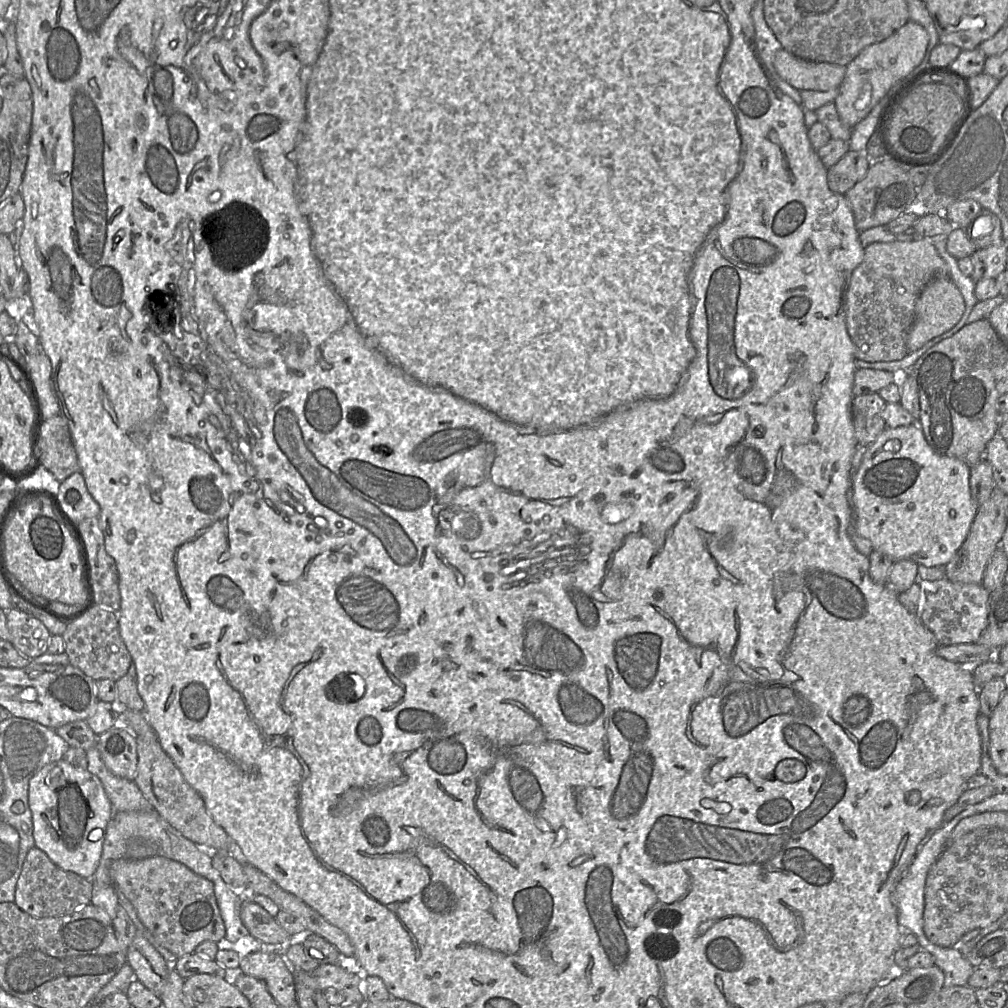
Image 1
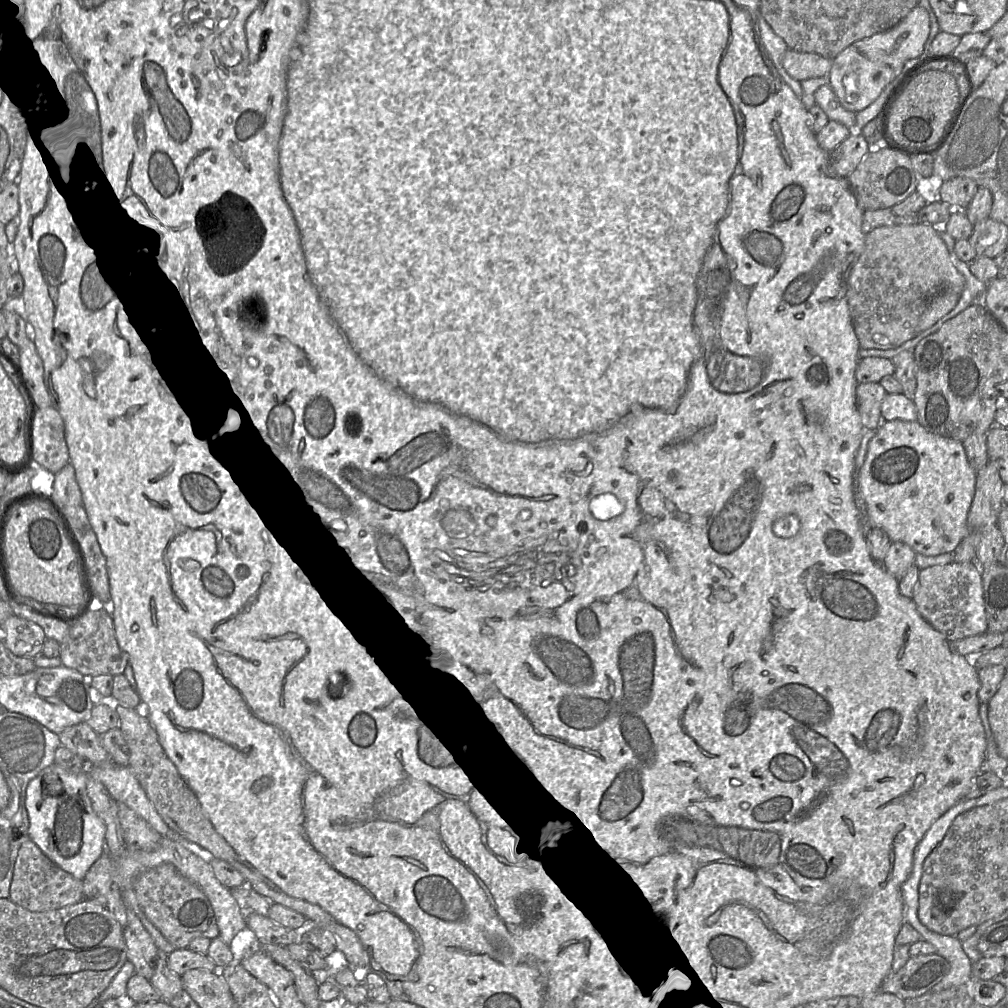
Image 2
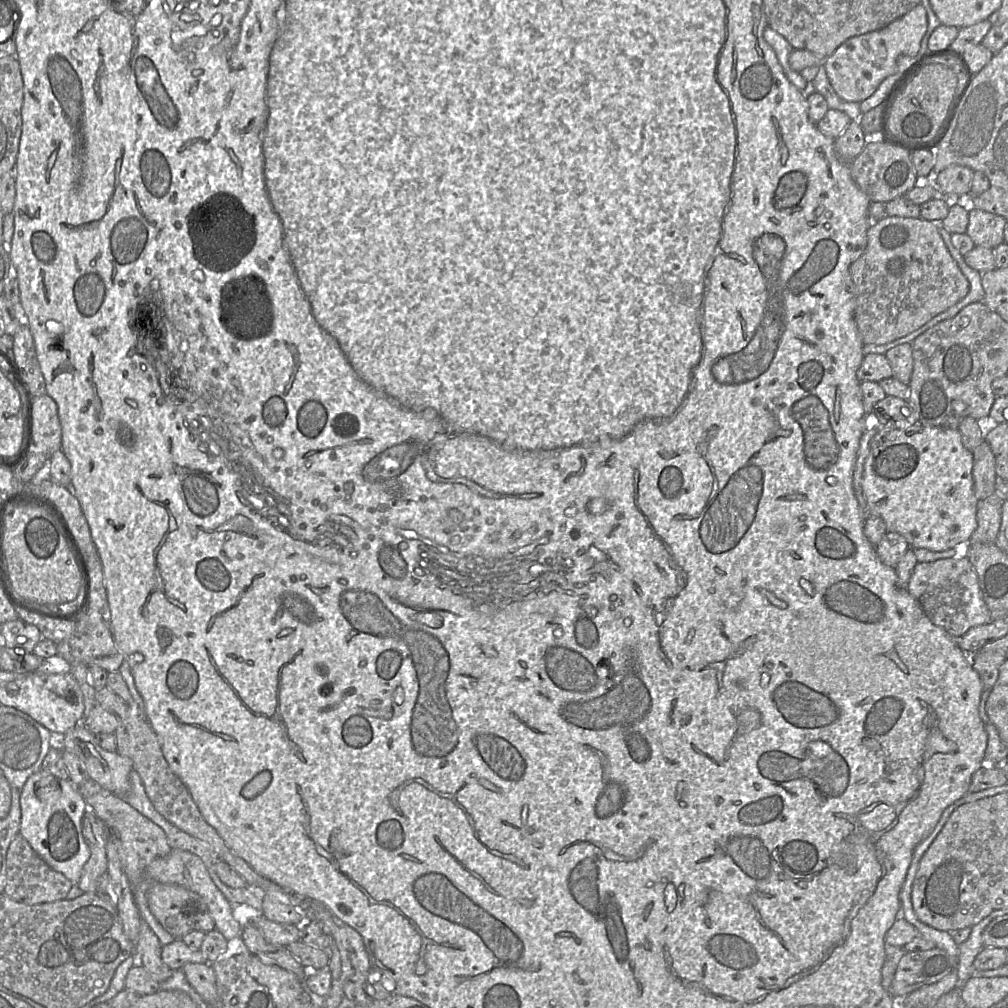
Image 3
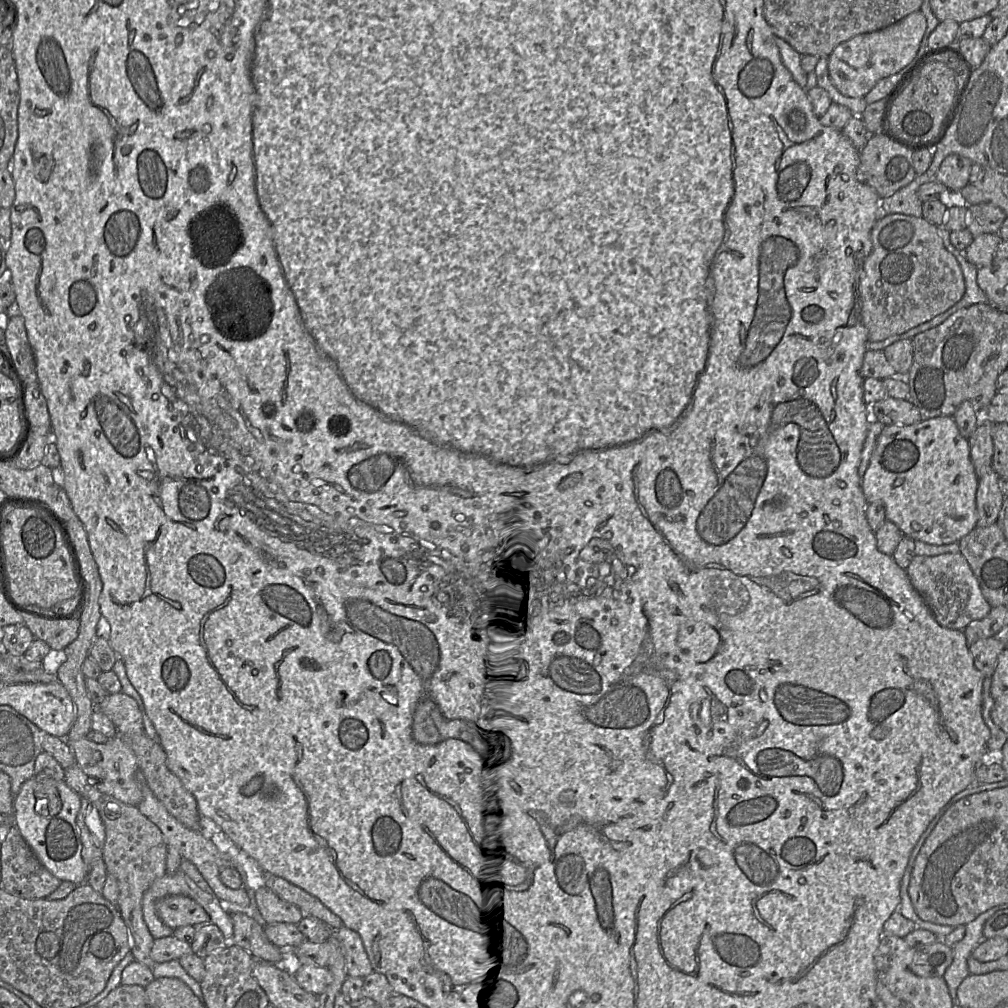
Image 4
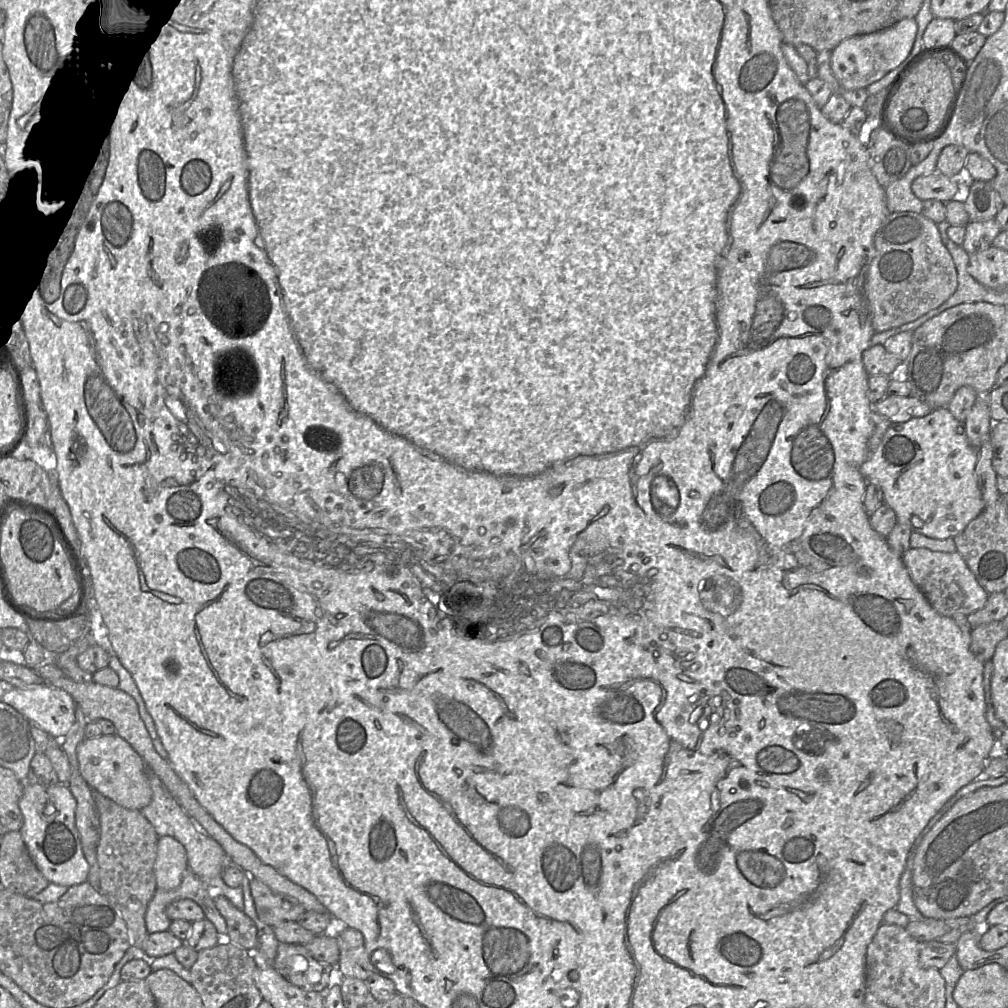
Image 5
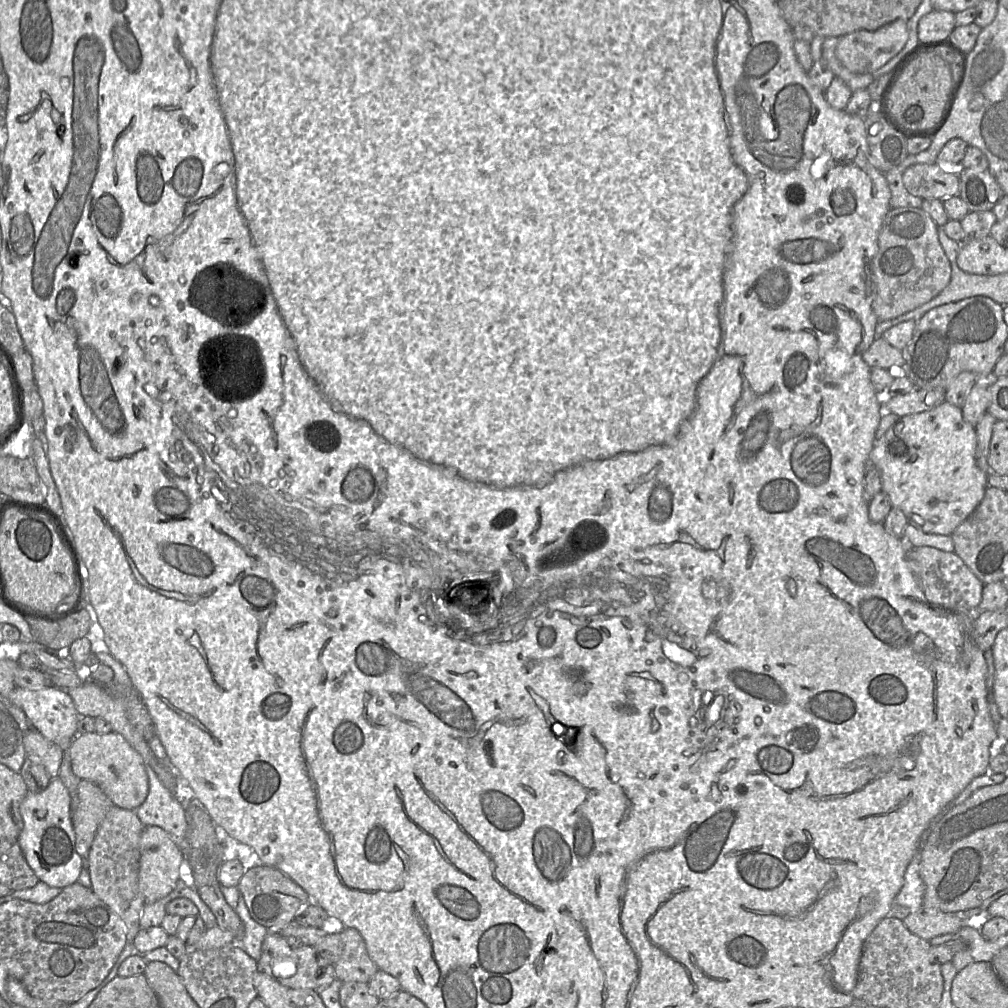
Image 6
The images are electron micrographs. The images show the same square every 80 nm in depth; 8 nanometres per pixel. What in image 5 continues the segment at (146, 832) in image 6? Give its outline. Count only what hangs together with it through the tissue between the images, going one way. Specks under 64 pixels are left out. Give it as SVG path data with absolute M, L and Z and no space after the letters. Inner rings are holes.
M171 836L157 841L154 874L157 889L172 890L179 886L187 869L187 856L183 845Z

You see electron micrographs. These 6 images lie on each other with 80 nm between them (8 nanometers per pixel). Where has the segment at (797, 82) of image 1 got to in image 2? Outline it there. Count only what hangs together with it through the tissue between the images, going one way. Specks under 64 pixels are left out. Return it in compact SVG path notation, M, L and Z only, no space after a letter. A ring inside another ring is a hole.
M787 48L782 57L782 66L795 80L828 77L832 60L816 53L798 52Z

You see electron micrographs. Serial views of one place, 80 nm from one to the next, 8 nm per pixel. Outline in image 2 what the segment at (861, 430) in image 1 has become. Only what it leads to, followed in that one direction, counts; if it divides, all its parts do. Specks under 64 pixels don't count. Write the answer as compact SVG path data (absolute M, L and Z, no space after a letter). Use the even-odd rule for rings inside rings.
M878 382L858 384L856 404L862 425L867 432L875 432L883 422L881 404L886 395Z

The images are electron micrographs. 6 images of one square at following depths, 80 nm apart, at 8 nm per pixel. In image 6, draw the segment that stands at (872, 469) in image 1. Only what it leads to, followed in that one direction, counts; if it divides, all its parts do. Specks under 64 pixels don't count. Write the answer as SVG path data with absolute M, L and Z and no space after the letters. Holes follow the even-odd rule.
M944 401L931 410L909 414L894 422L886 433L875 442L874 448L869 456L869 465L875 466L879 470L881 474L882 491L889 496L892 507L898 508L904 513L907 523L927 534L951 535L980 504L988 486L988 474L981 470L976 463L976 446L977 435L975 428L963 418L962 408Z

